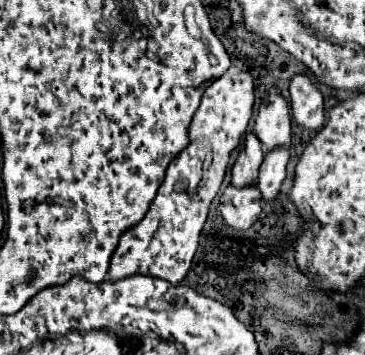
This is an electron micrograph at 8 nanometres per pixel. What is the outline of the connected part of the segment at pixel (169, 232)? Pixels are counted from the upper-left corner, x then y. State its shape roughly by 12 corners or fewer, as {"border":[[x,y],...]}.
{"border":[[253,77],[205,89],[191,143],[143,221],[123,233],[111,281],[179,285],[229,155],[253,115]]}

